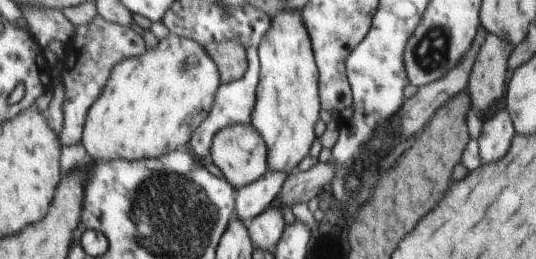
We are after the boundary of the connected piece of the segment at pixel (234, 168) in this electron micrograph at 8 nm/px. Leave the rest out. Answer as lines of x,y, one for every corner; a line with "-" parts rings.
252,123
226,126
224,130
218,132
214,138
210,158
220,167
225,178
236,190
262,179
269,170
267,141

